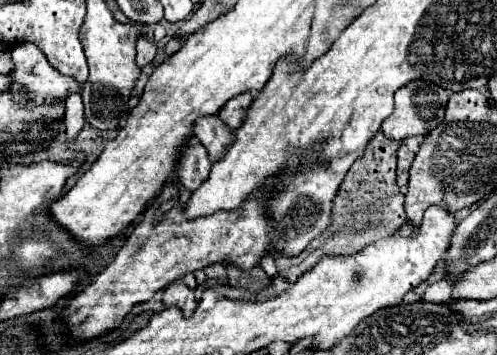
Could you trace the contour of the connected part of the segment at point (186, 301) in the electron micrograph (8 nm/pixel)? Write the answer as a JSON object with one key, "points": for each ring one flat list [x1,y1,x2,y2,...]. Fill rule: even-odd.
{"points":[[177,281,177,283,171,283,165,293,163,293,163,303,169,307,169,305,177,305,179,309,183,309,183,313,189,317,189,313,195,311,197,307,197,299,195,299,195,291,191,287,187,287,185,283]]}

